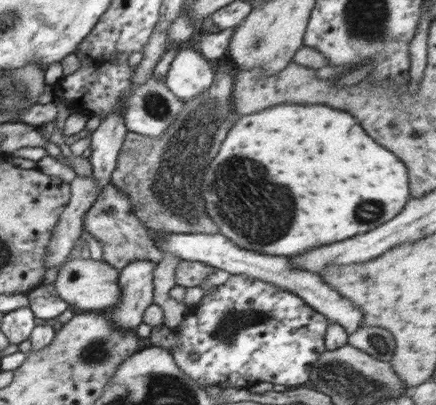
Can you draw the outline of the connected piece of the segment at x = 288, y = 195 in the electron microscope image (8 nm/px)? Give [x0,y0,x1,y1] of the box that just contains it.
[201,103,408,257]

